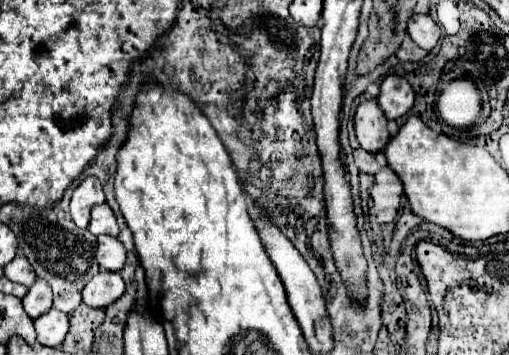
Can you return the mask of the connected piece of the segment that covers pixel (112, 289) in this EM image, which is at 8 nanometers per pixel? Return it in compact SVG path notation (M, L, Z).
M101 270L83 288L83 302L93 308L105 308L125 292L125 282L119 272Z

